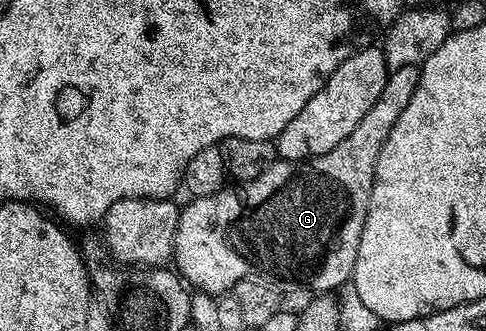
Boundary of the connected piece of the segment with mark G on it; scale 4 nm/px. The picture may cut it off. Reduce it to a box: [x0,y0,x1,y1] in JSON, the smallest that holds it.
[172,65,420,297]

